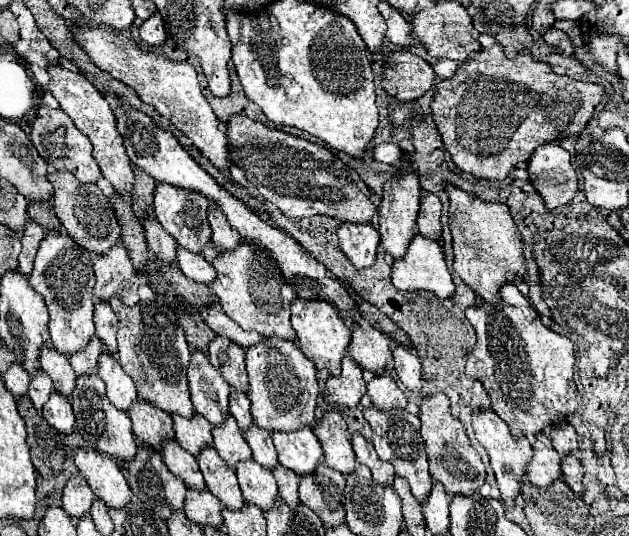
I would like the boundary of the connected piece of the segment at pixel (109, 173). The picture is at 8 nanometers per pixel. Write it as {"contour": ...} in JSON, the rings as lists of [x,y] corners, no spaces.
{"contour":[[[50,67],[50,89],[60,107],[72,117],[74,125],[90,139],[94,145],[94,159],[102,169],[104,179],[110,181],[114,191],[122,197],[130,197],[134,191],[134,167],[126,155],[122,135],[116,129],[116,117],[106,101],[106,97],[80,73],[74,73],[66,67]]]}

